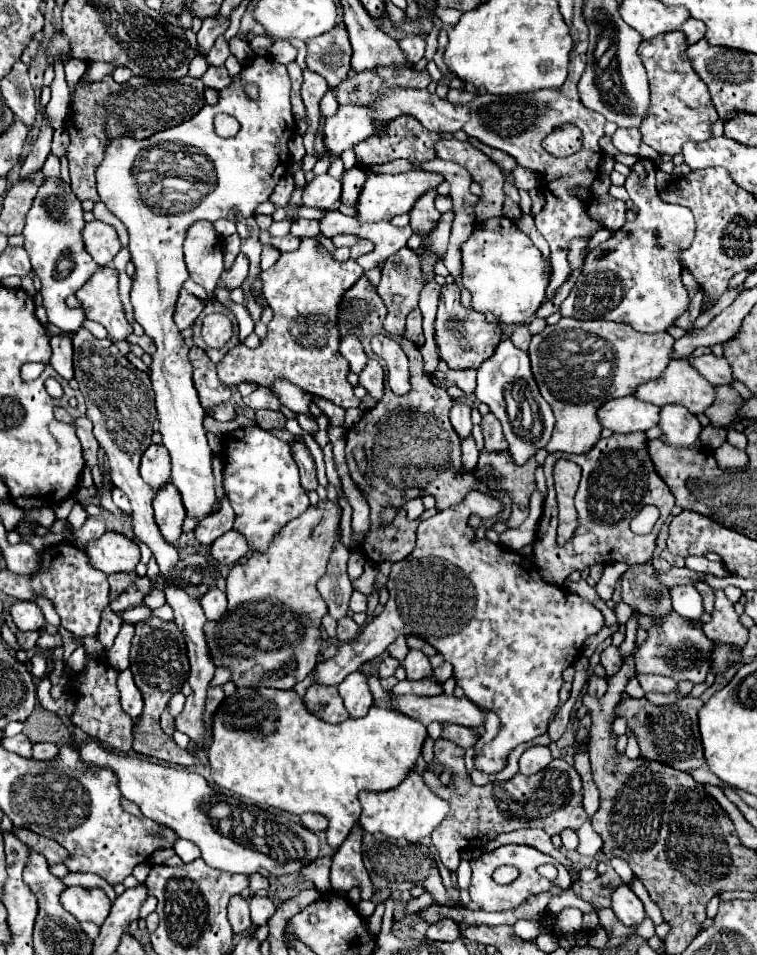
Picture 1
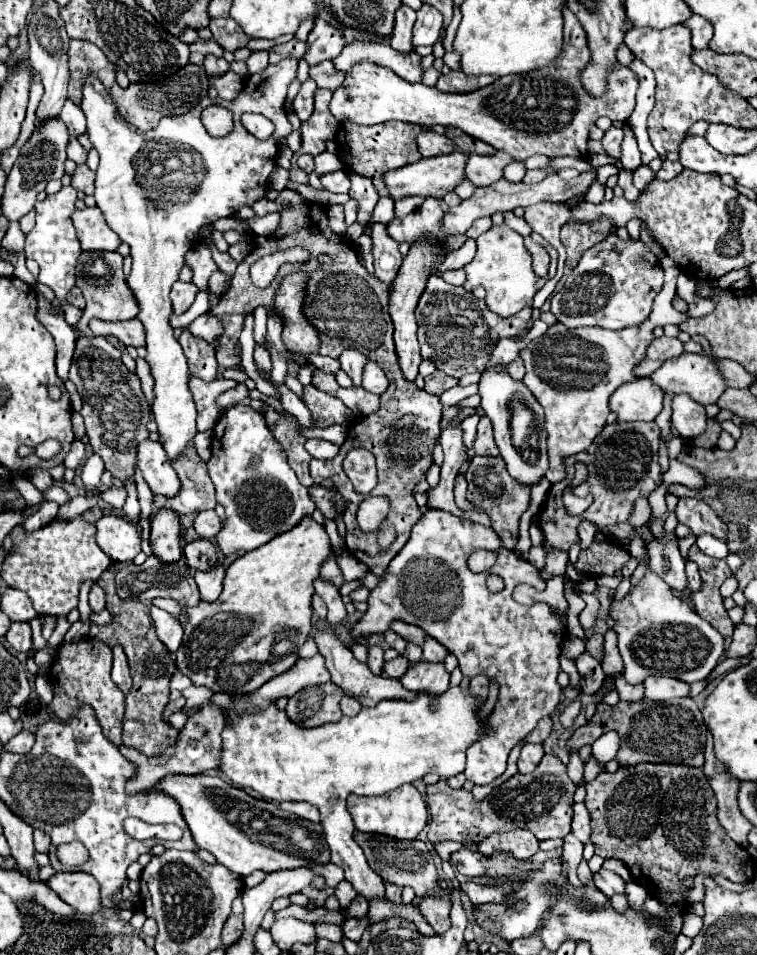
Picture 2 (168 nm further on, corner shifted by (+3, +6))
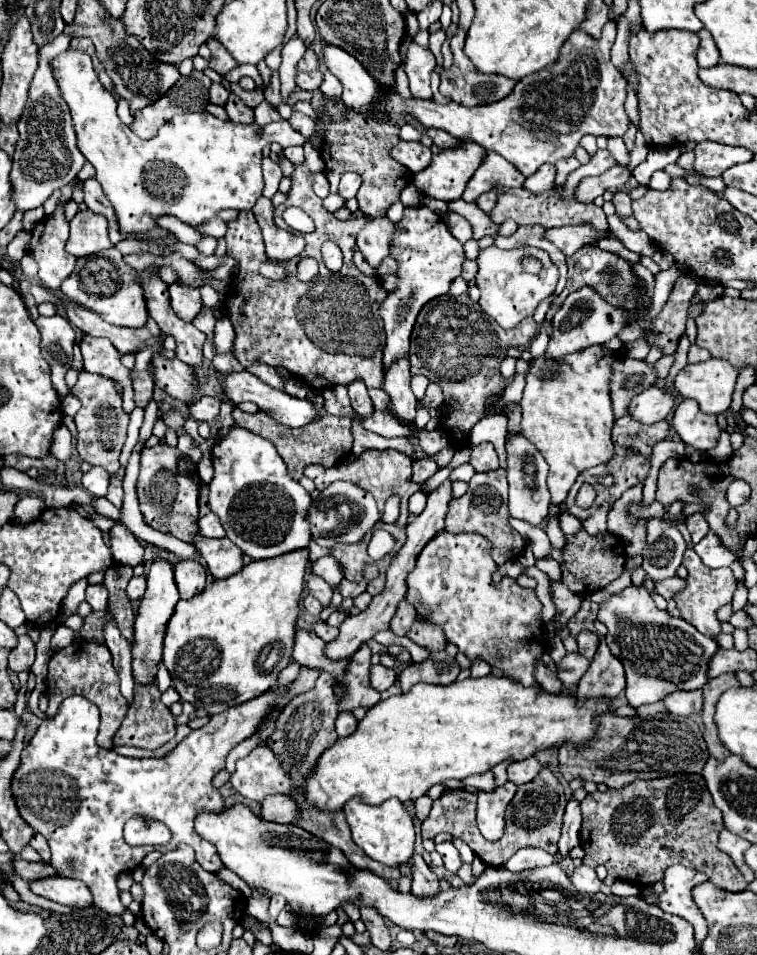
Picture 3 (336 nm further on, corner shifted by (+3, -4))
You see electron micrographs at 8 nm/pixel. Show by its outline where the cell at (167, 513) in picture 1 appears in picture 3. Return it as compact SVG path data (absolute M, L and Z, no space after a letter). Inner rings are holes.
M156 560L150 566L146 580L148 580L148 588L144 598L140 600L140 608L134 622L134 640L132 640L132 676L136 684L152 684L156 680L158 664L162 662L162 642L164 642L166 626L174 614L176 602L180 600L178 588L174 586L172 564L168 564L166 560Z

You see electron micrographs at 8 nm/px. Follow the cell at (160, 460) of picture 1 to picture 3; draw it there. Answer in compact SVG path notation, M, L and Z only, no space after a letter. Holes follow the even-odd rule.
M160 442L154 448L142 450L142 462L140 462L140 476L136 482L140 512L144 516L144 522L158 530L168 532L174 538L192 544L196 536L200 536L198 528L198 496L200 496L200 478L196 464L190 460L190 472L180 472L180 462L188 458L178 448L170 448L168 444Z

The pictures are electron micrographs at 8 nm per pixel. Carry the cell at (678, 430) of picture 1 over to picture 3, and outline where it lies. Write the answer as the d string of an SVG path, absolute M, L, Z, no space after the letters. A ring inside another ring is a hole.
M682 400L674 410L674 430L682 442L696 450L712 450L720 438L720 426L714 414L704 414L694 400Z

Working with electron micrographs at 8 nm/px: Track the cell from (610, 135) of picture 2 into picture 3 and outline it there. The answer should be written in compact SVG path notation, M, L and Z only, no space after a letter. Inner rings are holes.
M598 150L588 164L580 166L578 170L570 172L564 186L562 188L552 188L548 192L542 192L542 194L534 194L526 188L506 188L506 186L500 186L498 190L498 200L496 200L496 206L492 208L490 212L490 220L494 224L502 224L504 220L512 218L518 226L534 226L534 224L540 224L540 226L546 226L546 228L554 228L554 226L582 226L582 224L588 224L592 226L600 236L608 232L608 222L606 222L606 216L602 212L601 207L594 206L594 203L584 204L584 202L578 202L574 198L574 192L580 184L582 178L586 176L598 176L602 174L604 170L608 170L614 162L614 158L610 156L608 150Z

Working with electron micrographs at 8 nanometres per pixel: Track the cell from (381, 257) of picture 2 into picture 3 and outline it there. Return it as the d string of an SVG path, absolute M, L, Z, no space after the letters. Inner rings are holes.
M386 216L372 218L356 236L356 244L368 264L378 268L382 258L390 254L390 234L394 232L394 224Z

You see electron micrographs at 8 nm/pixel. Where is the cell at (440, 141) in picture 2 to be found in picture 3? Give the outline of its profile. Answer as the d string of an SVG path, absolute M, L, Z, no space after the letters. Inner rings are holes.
M402 140L390 150L390 156L404 168L408 168L412 174L424 170L432 160L430 148L422 146L420 142L402 142Z

